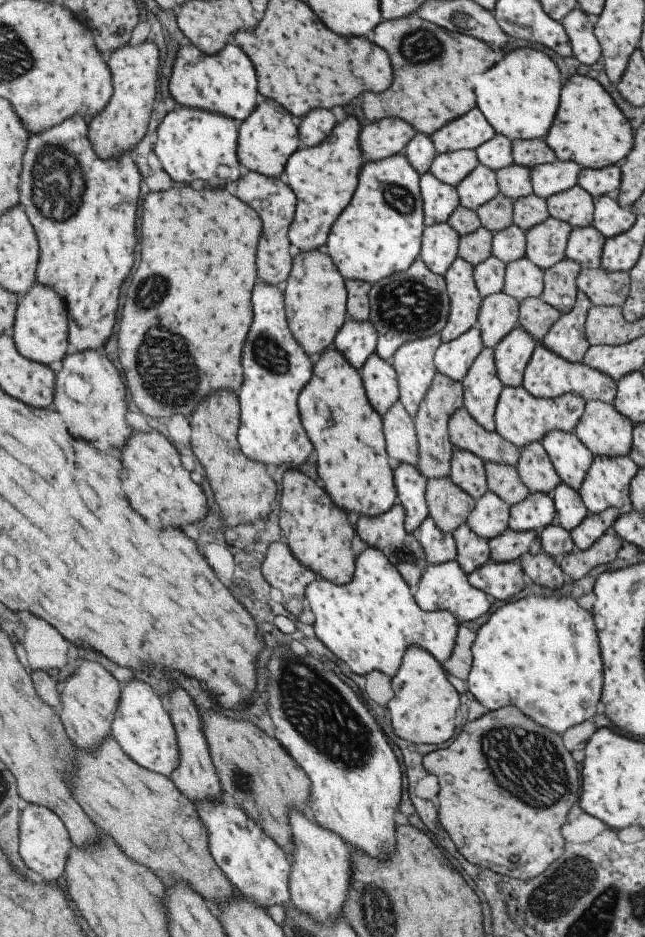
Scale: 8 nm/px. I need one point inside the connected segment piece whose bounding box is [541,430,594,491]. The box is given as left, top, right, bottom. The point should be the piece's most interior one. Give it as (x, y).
(571, 459)

